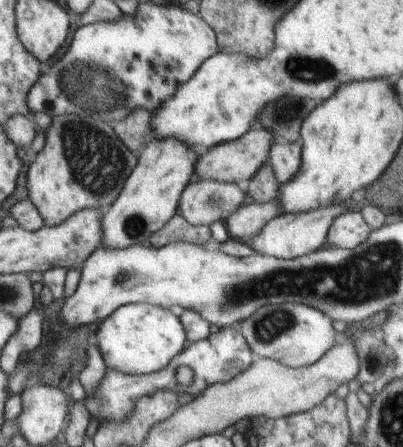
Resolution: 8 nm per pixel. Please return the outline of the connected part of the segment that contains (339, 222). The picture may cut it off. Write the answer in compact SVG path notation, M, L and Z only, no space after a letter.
M346 210L334 218L327 235L327 242L338 248L354 249L367 240L371 230L361 212Z

